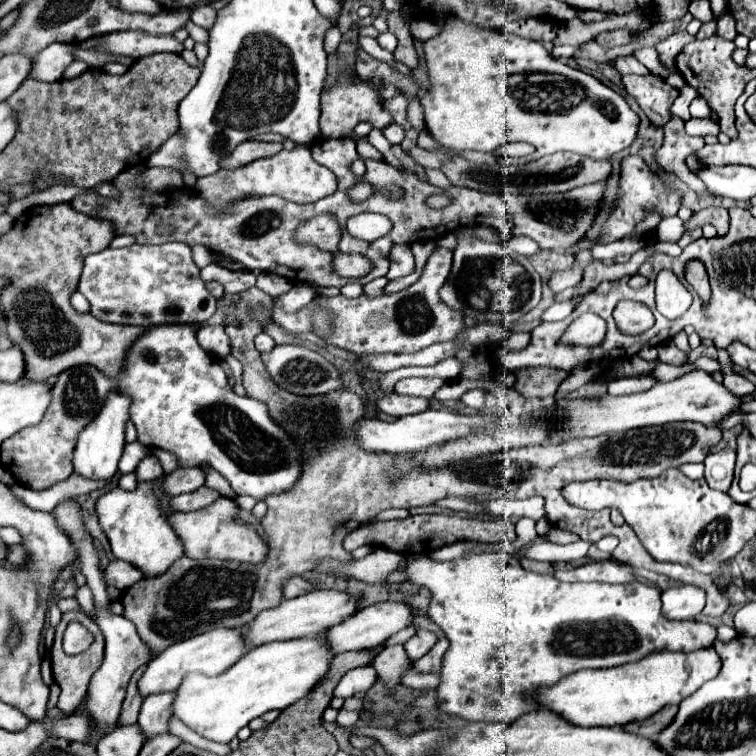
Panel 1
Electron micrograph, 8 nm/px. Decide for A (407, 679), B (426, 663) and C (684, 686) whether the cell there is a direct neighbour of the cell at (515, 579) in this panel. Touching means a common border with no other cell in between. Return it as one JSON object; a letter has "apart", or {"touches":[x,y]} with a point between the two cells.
{"A":{"touches":[438,682]},"B":{"touches":[445,653]},"C":{"touches":[623,663]}}

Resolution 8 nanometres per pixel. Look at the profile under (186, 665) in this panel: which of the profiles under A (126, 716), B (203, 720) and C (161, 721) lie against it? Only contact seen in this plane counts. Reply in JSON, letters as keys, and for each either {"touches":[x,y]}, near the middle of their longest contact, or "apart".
{"A":{"touches":[137,688]},"B":{"touches":[211,675]},"C":{"touches":[159,693]}}

